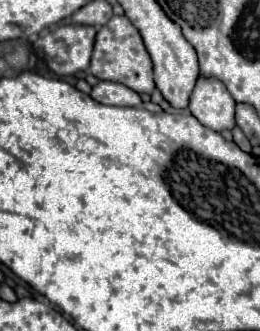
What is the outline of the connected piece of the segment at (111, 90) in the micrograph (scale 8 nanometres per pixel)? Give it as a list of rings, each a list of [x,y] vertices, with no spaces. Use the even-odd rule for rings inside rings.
[[[98,81],[98,85],[92,87],[90,97],[102,105],[120,105],[120,107],[140,107],[140,95],[120,83],[112,81]]]

